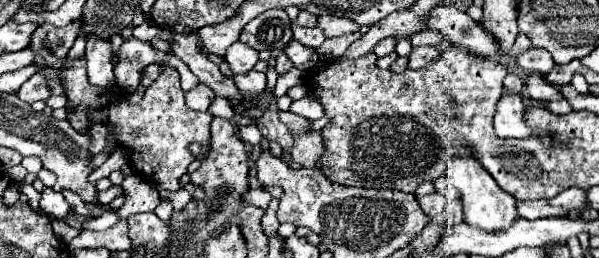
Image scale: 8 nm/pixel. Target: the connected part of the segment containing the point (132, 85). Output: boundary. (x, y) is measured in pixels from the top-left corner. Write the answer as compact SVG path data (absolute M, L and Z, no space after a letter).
M128 38L122 44L122 48L120 48L120 62L114 68L114 72L116 72L116 84L122 90L132 92L140 84L138 72L146 64L160 62L166 63L178 71L181 87L185 92L200 83L199 79L192 74L187 65L178 57L170 52L156 50L150 42L142 42L142 40L136 40L136 38Z

